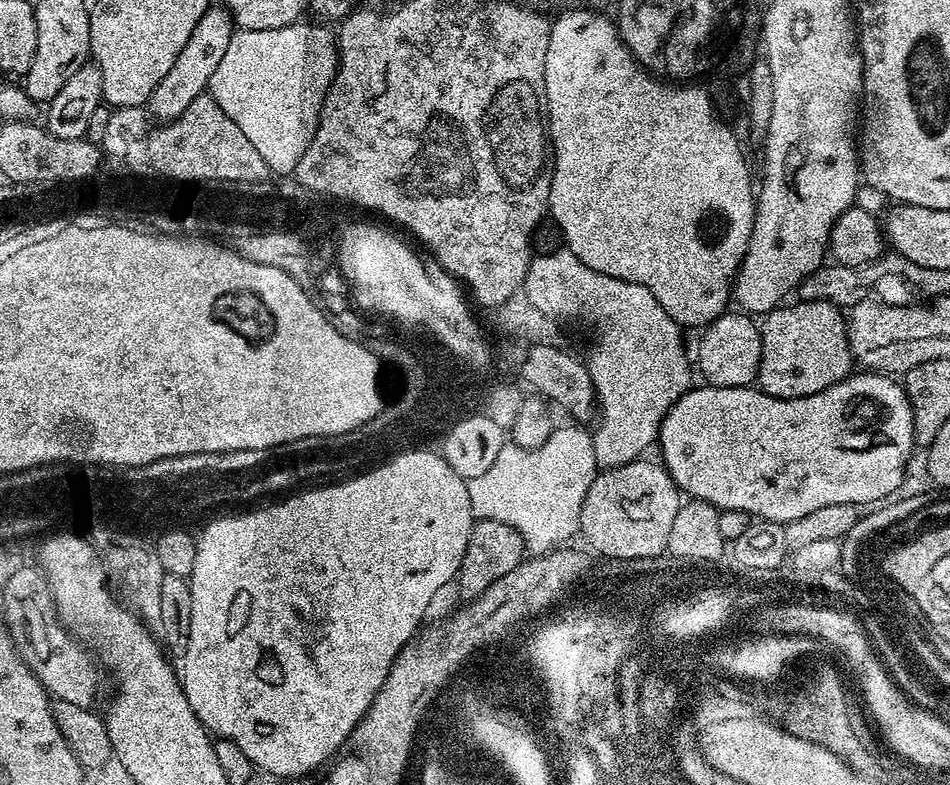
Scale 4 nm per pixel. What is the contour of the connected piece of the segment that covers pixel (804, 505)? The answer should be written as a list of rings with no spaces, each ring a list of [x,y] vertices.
[[[860,370],[818,394],[810,394],[806,398],[794,398],[793,400],[774,398],[770,394],[760,391],[756,386],[746,388],[713,388],[711,386],[699,388],[699,386],[693,386],[668,411],[660,427],[658,449],[660,448],[661,454],[664,455],[662,463],[668,473],[672,475],[672,481],[676,483],[676,487],[680,489],[681,493],[697,500],[704,500],[707,504],[712,504],[723,511],[744,511],[752,518],[785,526],[798,518],[806,518],[806,514],[814,514],[814,510],[818,510],[822,506],[834,506],[835,504],[857,506],[868,504],[866,506],[872,506],[877,502],[887,501],[889,497],[896,494],[891,494],[891,492],[899,490],[900,483],[904,480],[904,471],[908,468],[908,459],[912,456],[912,448],[914,449],[916,444],[915,420],[912,417],[911,402],[905,392],[905,385],[900,382],[895,384],[892,380],[895,379],[888,374]]]

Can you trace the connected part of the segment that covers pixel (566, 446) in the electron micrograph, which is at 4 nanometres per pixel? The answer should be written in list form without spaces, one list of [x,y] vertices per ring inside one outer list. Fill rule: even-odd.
[[[584,426],[576,427],[580,428],[557,427],[549,434],[548,441],[536,449],[520,448],[513,442],[505,443],[490,470],[467,481],[472,512],[478,514],[482,520],[504,522],[506,526],[514,526],[514,530],[524,532],[528,543],[538,550],[564,540],[576,527],[577,512],[584,506],[584,499],[598,475],[592,432],[584,429]]]

